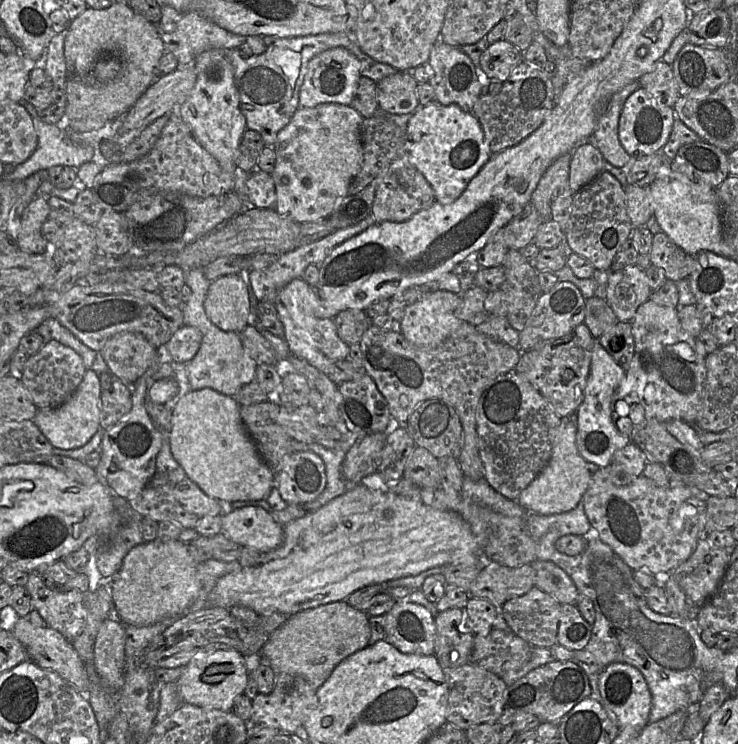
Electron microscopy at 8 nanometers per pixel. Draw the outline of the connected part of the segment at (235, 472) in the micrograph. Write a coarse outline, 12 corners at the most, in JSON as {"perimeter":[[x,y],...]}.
{"perimeter":[[203,388],[172,411],[172,456],[222,504],[275,482],[234,397]]}

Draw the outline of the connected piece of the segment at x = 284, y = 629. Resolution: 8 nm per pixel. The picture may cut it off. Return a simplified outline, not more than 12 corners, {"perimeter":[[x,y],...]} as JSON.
{"perimeter":[[345,601],[288,616],[262,647],[275,674],[317,690],[368,646]]}

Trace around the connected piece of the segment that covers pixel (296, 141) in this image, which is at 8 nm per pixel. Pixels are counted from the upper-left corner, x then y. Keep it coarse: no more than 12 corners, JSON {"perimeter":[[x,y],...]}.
{"perimeter":[[349,105],[298,108],[275,144],[274,209],[328,218],[363,163]]}

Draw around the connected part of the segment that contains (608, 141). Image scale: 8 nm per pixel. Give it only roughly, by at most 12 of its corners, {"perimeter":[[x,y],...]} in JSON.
{"perimeter":[[634,81],[612,95],[589,142],[617,168],[631,156],[619,140],[620,114]]}

